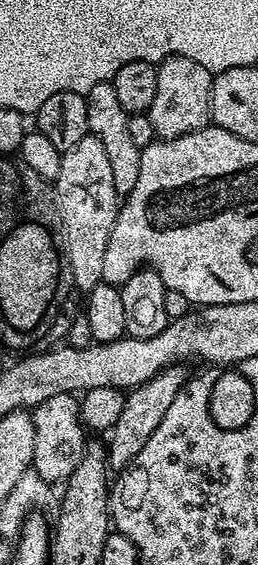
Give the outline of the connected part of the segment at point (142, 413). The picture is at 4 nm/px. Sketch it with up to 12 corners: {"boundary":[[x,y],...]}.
{"boundary":[[169,365],[125,393],[108,434],[110,470],[125,470],[187,380]]}

